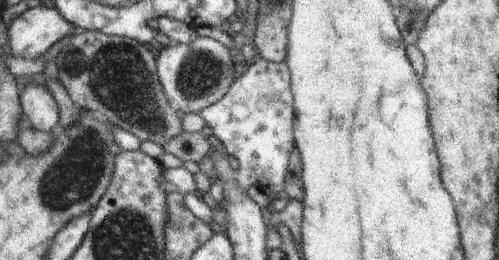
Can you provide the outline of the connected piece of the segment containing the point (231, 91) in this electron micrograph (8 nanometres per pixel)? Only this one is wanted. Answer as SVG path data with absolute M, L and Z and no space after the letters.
M257 56L230 84L227 94L212 106L196 112L212 128L213 138L238 160L237 183L242 192L256 186L283 195L294 144L291 77L285 62L275 64Z

